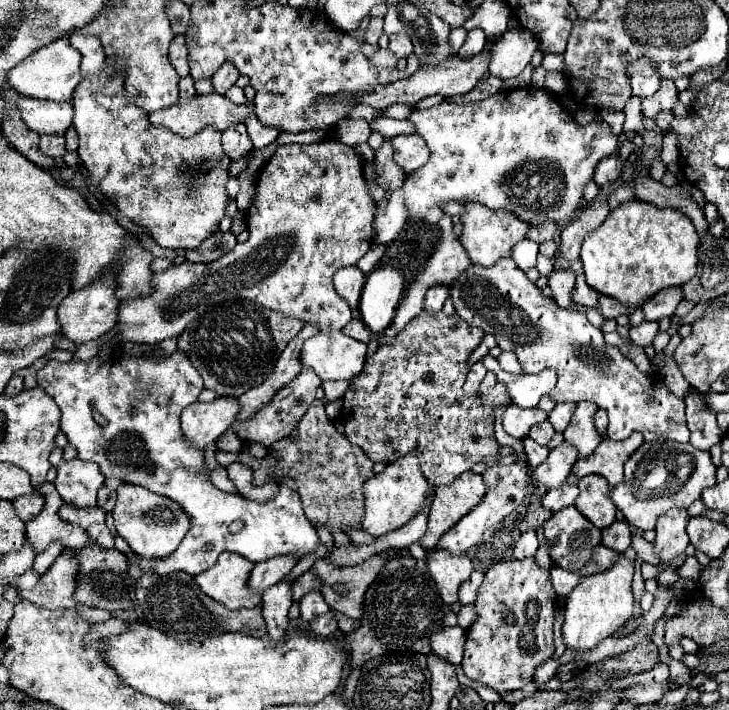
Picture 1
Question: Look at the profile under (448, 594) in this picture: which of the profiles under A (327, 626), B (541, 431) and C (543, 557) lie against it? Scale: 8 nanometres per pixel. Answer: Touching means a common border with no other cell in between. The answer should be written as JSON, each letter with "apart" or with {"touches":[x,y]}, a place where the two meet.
{"A":"apart","B":"apart","C":"apart"}

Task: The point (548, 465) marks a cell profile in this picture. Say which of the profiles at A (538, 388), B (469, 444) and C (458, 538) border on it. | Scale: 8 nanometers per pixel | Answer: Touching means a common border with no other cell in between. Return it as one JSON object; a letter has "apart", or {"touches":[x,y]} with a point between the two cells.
{"A":"apart","B":"apart","C":{"touches":[530,477]}}

